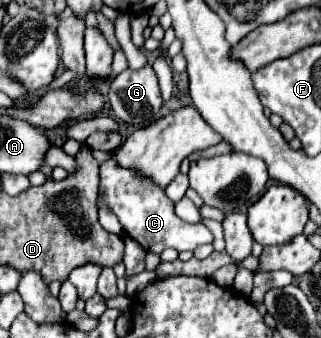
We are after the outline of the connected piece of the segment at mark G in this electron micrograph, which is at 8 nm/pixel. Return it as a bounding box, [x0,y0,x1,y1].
[109,66,163,128]

